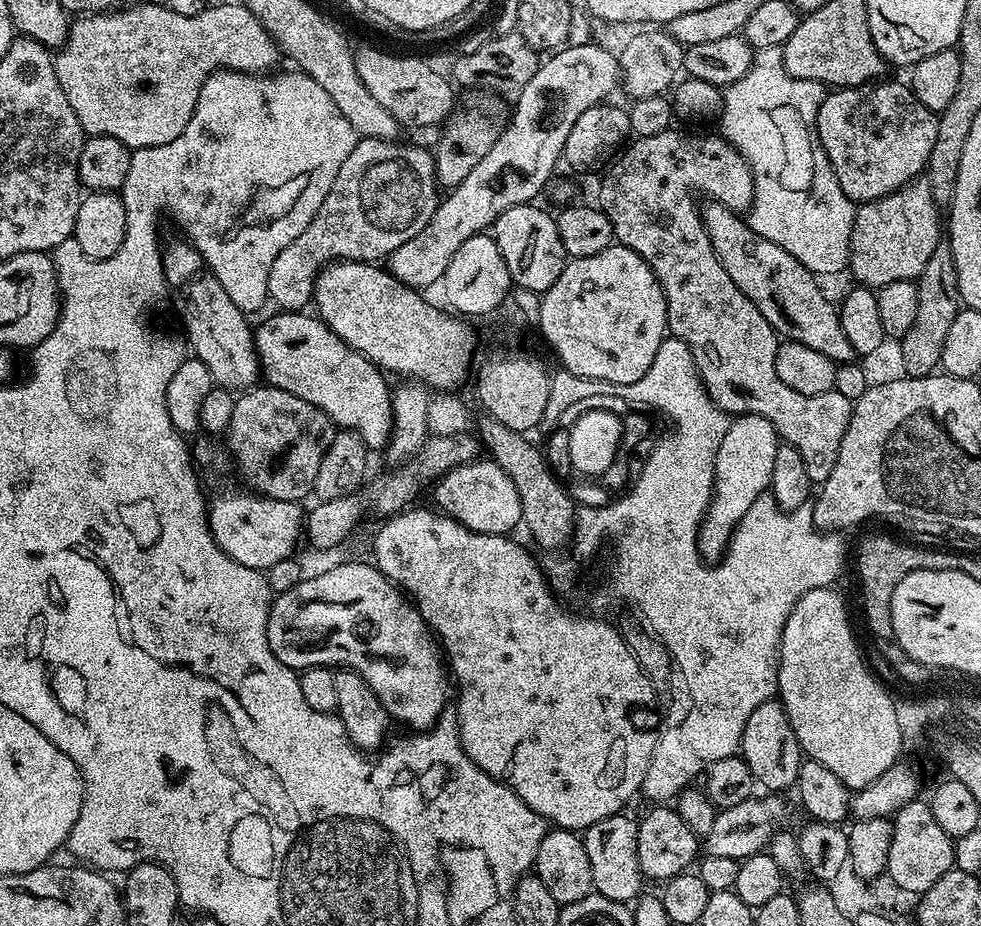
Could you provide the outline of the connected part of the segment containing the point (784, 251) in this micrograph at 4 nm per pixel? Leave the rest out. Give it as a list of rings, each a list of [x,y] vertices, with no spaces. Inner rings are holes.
[[[709,201],[701,209],[701,216],[706,226],[707,236],[710,238],[711,246],[714,247],[714,254],[718,255],[719,262],[726,270],[731,281],[738,286],[742,294],[745,294],[759,310],[777,335],[788,340],[798,341],[800,345],[809,346],[817,350],[824,357],[828,357],[835,364],[853,363],[856,355],[852,345],[846,339],[845,330],[840,322],[839,309],[826,300],[817,277],[799,259],[795,253],[790,251],[779,241],[774,241],[758,234],[752,227],[748,226],[739,213],[728,208],[725,204],[716,201]]]

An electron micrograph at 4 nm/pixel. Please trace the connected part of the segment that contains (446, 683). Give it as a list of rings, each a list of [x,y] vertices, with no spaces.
[[[375,563],[368,564],[336,564],[333,568],[328,568],[325,572],[320,572],[317,576],[301,578],[298,586],[290,590],[279,593],[273,599],[268,610],[268,641],[270,650],[285,666],[293,670],[303,670],[314,667],[328,668],[331,670],[348,669],[357,672],[365,680],[370,690],[378,696],[378,702],[382,702],[384,709],[388,711],[389,717],[393,721],[401,720],[408,727],[408,730],[416,732],[427,732],[428,729],[436,727],[440,716],[444,712],[444,703],[450,700],[450,680],[446,675],[446,664],[442,659],[442,648],[438,643],[433,631],[428,623],[422,618],[422,614],[416,609],[415,604],[401,589],[397,588],[391,580],[387,580],[384,575],[376,568]]]

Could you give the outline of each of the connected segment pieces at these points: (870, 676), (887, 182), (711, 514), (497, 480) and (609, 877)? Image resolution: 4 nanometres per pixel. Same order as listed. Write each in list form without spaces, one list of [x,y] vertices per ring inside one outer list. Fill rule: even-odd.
[[[832,586],[815,588],[807,592],[794,606],[794,610],[782,630],[782,638],[780,639],[780,669],[778,670],[778,682],[776,686],[778,689],[779,703],[783,704],[784,712],[790,718],[790,726],[794,726],[794,734],[800,743],[801,753],[809,760],[822,762],[822,766],[826,766],[826,770],[830,770],[833,774],[838,774],[838,778],[842,778],[842,782],[847,788],[855,790],[870,786],[870,782],[874,782],[874,778],[878,778],[878,774],[882,774],[890,765],[897,763],[897,761],[901,759],[902,745],[900,741],[898,716],[895,713],[894,696],[888,693],[887,690],[876,681],[875,674],[864,665],[864,656],[860,653],[859,646],[856,645],[855,634],[852,633],[852,620],[848,617],[848,608],[844,605],[843,598],[835,592],[836,590],[837,589]]]
[[[896,80],[884,83],[829,91],[818,110],[818,138],[842,190],[853,202],[877,200],[898,191],[903,184],[911,184],[925,171],[930,150],[934,150],[934,138],[938,138],[937,113],[922,106],[907,83],[899,84]]]
[[[738,416],[729,423],[722,446],[718,446],[712,501],[708,503],[698,537],[700,554],[705,561],[716,562],[723,557],[736,525],[750,510],[750,506],[754,506],[754,502],[769,491],[781,443],[772,423],[761,416]]]
[[[477,458],[470,461],[468,464],[463,464],[457,468],[451,468],[449,472],[440,477],[439,480],[435,481],[434,489],[436,488],[436,504],[435,507],[439,511],[443,512],[445,516],[448,516],[452,520],[456,520],[462,526],[466,526],[470,530],[474,530],[478,534],[494,534],[495,536],[507,536],[509,534],[515,533],[515,528],[518,529],[522,524],[522,498],[518,498],[518,490],[514,487],[514,482],[511,478],[506,475],[506,470],[502,470],[502,466],[498,466],[490,458]]]
[[[617,814],[602,822],[594,822],[594,826],[585,828],[582,832],[586,854],[590,858],[593,889],[619,904],[635,901],[642,892],[640,883],[645,883],[646,880],[638,860],[639,829],[639,823],[635,819],[632,821],[628,814]]]

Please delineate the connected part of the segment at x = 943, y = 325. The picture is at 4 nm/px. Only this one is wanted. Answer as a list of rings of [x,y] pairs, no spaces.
[[[946,244],[935,248],[916,285],[919,290],[918,318],[915,319],[915,326],[901,339],[906,373],[909,377],[931,375],[941,365],[946,333],[950,330],[950,322],[954,320],[960,309],[956,267],[953,264],[951,248]]]

